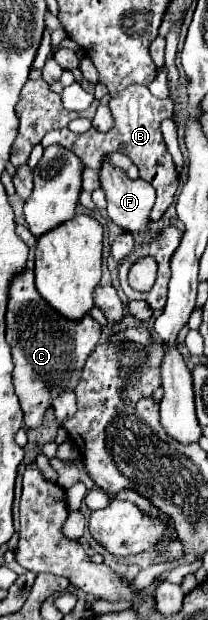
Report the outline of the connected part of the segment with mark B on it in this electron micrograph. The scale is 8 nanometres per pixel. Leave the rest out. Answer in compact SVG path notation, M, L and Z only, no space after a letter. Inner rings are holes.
M133 85L133 87L125 89L125 93L121 93L121 97L111 99L109 109L111 109L111 115L115 119L115 125L107 133L99 133L91 127L87 133L77 135L77 133L69 131L67 127L63 127L63 129L49 131L43 137L41 145L47 147L47 145L57 143L57 145L63 145L67 149L73 149L73 153L77 153L81 157L81 161L85 165L85 173L83 173L83 189L85 191L93 191L93 189L101 187L99 171L101 171L103 157L107 157L115 151L131 157L131 161L139 169L139 177L149 181L157 191L157 201L155 201L155 207L151 211L151 221L159 221L163 217L163 213L167 211L167 207L173 203L173 195L179 187L179 175L175 171L173 159L171 159L167 145L163 141L163 135L161 135L161 121L173 117L173 101L169 97L159 99L159 97L151 95L151 91L143 85Z

